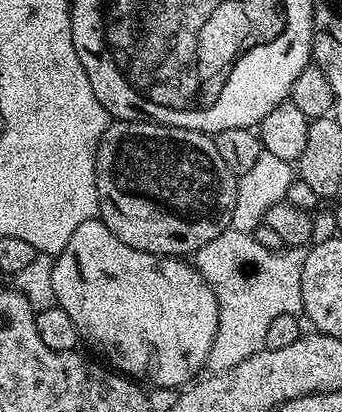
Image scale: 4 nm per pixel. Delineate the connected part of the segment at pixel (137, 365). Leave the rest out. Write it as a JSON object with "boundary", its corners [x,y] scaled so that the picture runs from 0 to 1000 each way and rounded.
{"boundary":[[[292,532],[234,541],[211,561],[211,580],[199,580],[187,609],[155,631],[152,699],[164,735],[222,784],[231,820],[313,857],[365,913],[439,939],[518,947],[594,903],[637,791],[637,738],[620,697],[553,631],[398,609],[398,600],[351,590]]]}

